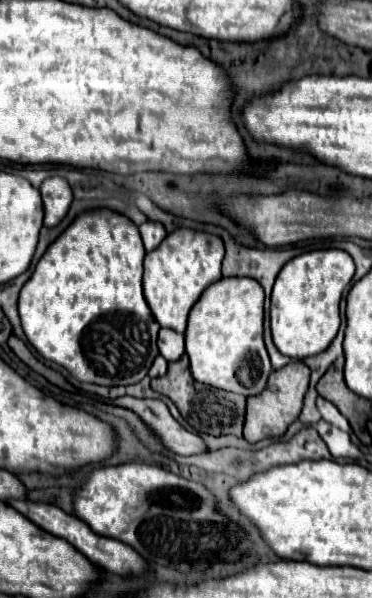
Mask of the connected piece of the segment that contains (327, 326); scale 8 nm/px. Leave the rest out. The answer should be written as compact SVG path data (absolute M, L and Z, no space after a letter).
M313 250L295 256L281 268L271 294L271 332L277 350L289 358L305 360L323 352L337 336L341 318L339 302L355 272L353 258L345 250Z

